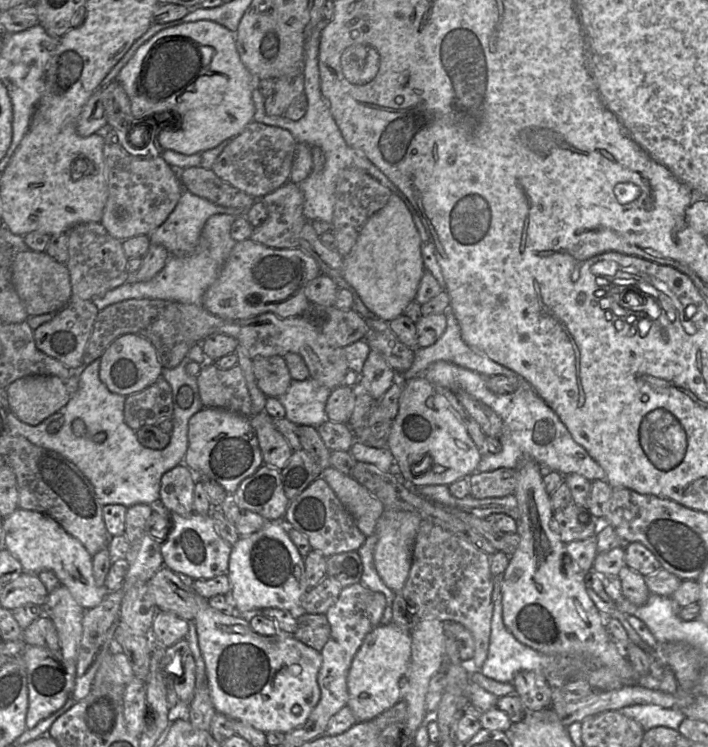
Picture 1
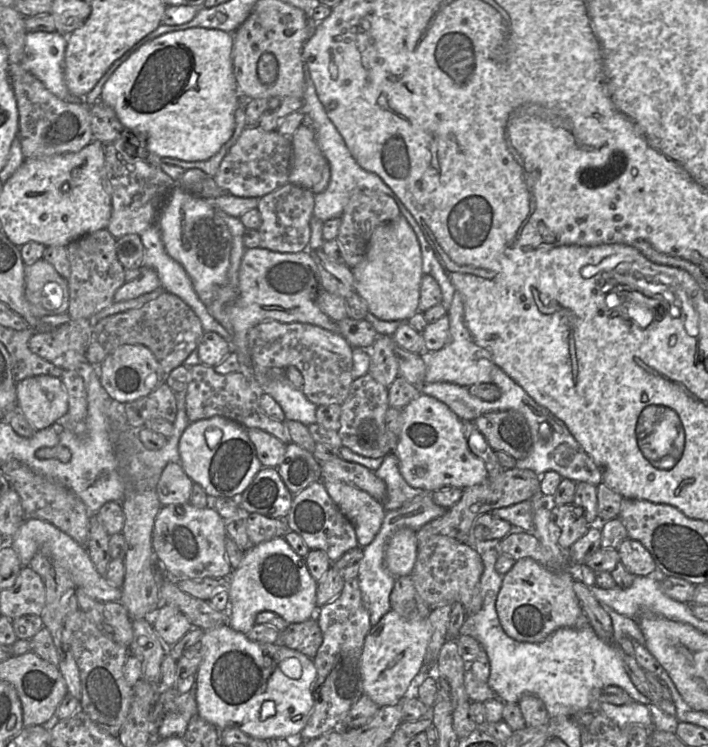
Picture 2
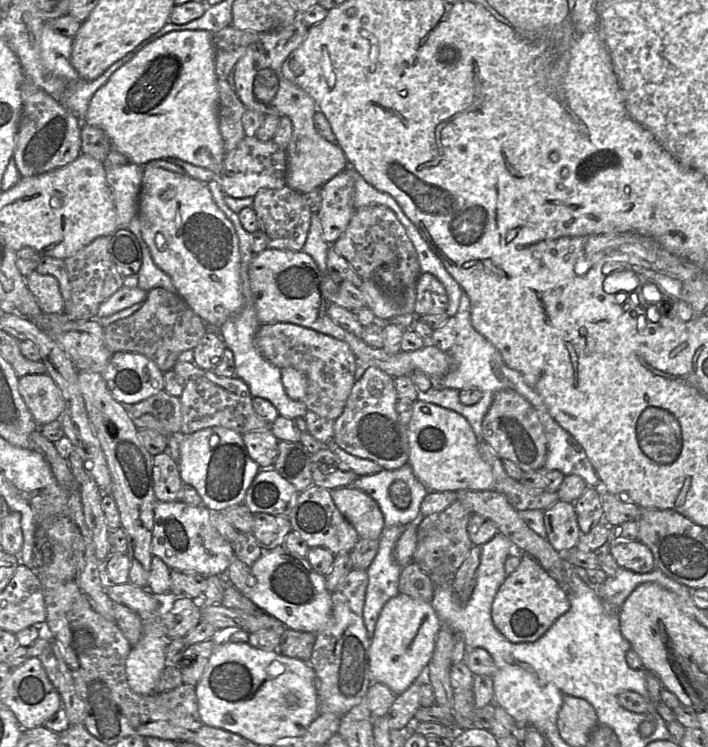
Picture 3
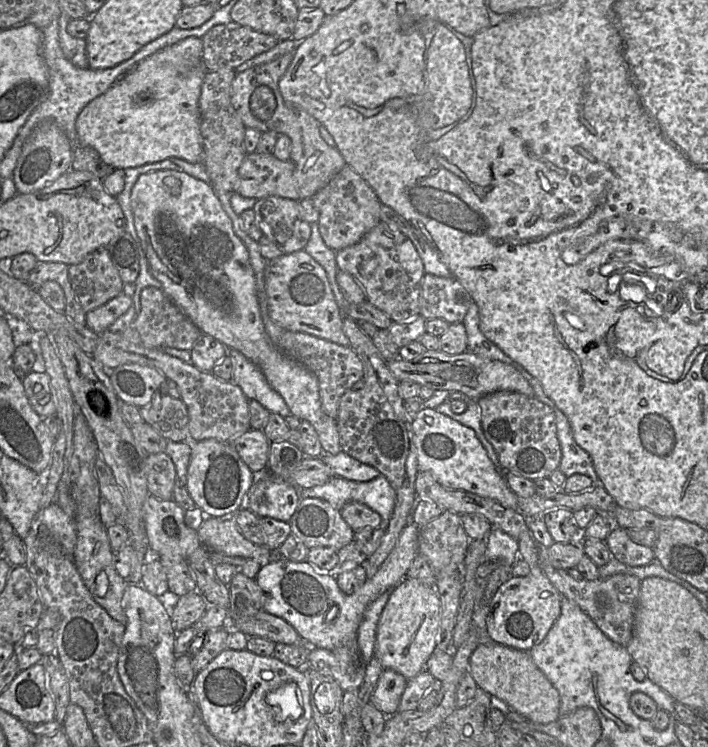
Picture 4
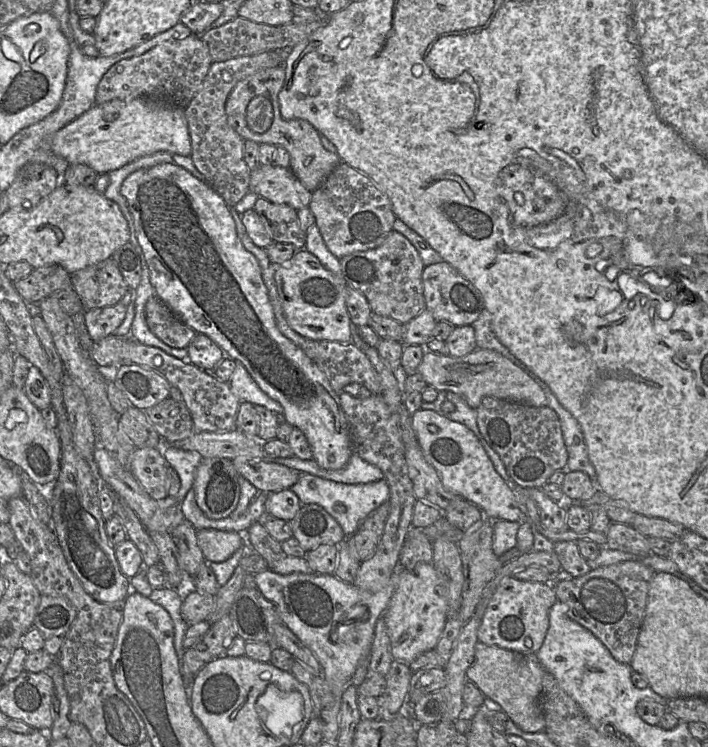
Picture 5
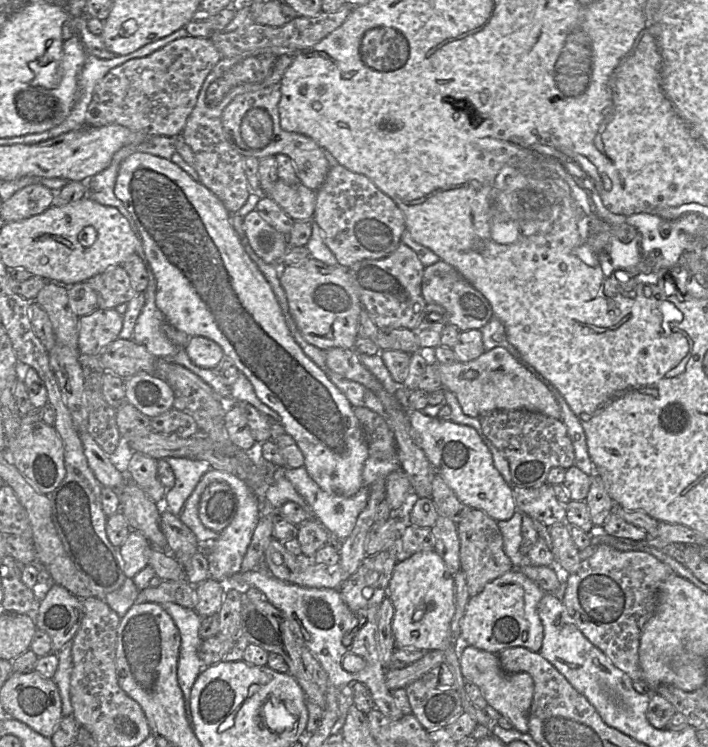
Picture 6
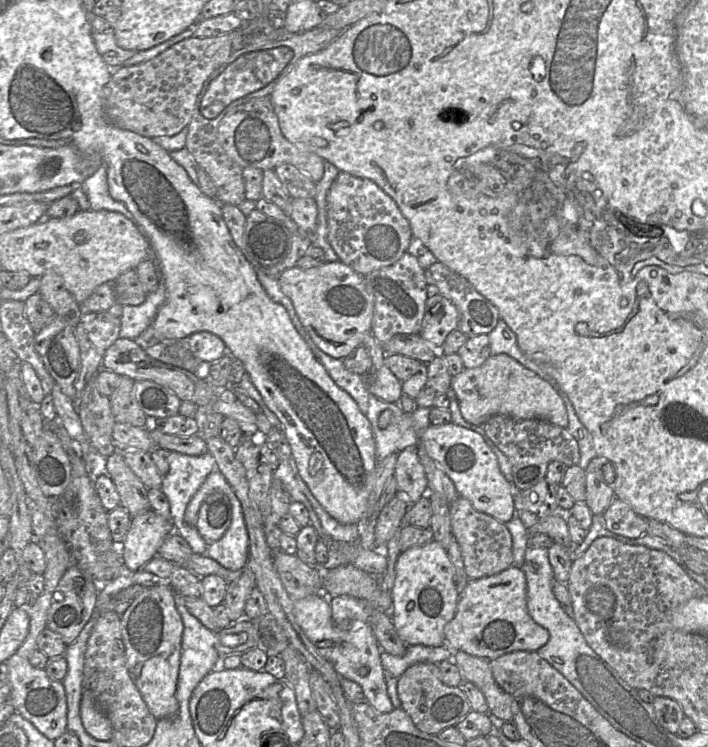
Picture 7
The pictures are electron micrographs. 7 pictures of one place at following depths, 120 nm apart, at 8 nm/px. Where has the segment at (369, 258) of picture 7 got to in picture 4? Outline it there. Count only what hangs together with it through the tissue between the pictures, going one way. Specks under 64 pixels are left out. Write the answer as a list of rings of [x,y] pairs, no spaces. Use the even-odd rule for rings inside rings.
[[[345,166],[312,201],[319,211],[319,232],[325,244],[339,251],[358,243],[380,221],[381,202],[370,185],[351,167]]]

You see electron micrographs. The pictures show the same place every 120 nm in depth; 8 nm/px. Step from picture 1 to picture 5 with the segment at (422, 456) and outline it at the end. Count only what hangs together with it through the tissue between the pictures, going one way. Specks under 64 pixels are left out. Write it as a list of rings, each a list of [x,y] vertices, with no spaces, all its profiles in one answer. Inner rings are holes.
[[[419,409],[412,415],[412,427],[427,461],[436,469],[443,486],[448,491],[479,507],[485,517],[491,520],[519,521],[520,523],[527,520],[517,504],[510,485],[495,470],[491,459],[472,430],[462,423],[448,419],[443,413],[423,409]],[[429,425],[435,425],[437,431],[431,432]]]

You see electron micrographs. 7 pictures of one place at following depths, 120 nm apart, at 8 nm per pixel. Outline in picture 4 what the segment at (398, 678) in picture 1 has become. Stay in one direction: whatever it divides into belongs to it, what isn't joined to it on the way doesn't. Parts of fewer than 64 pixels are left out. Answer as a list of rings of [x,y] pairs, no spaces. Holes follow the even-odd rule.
[[[405,577],[392,590],[380,616],[374,656],[383,669],[392,669],[407,680],[420,673],[437,645],[441,601],[434,586]]]

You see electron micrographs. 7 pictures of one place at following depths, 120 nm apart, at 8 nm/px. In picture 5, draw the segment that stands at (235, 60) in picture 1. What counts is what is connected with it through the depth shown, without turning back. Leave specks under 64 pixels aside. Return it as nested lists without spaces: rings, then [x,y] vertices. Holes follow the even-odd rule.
[[[137,98],[94,104],[52,136],[51,149],[69,164],[84,164],[98,174],[104,174],[159,151],[190,156],[192,147],[183,108]]]

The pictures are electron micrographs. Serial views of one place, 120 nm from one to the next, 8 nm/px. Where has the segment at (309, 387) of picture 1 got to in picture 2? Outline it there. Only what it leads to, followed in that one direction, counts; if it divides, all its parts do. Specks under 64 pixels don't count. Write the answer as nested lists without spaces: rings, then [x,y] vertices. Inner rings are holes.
[[[286,377],[264,384],[261,391],[273,397],[280,405],[287,421],[298,421],[305,426],[316,423],[318,406],[309,401],[302,390],[294,387]]]

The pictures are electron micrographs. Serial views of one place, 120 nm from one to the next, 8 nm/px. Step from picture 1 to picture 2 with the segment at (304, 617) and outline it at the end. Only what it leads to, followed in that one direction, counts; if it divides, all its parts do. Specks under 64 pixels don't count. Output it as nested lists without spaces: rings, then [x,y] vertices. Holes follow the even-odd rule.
[[[315,617],[300,623],[289,624],[279,631],[278,643],[313,659],[323,641],[321,629]]]

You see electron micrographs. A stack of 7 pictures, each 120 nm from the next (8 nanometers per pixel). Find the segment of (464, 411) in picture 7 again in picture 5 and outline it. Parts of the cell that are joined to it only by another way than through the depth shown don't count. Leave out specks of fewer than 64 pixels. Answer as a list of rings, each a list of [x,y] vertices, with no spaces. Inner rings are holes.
[[[476,349],[461,357],[426,352],[417,368],[417,373],[423,377],[428,386],[461,396],[473,409],[477,409],[483,398],[488,396],[532,407],[548,406],[548,400],[541,388],[541,383],[544,381],[527,366],[520,368],[495,350]]]

